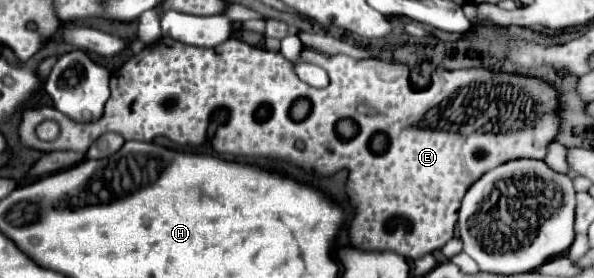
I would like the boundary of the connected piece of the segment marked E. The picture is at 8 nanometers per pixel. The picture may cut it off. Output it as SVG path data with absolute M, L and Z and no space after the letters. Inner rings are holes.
M162 37L160 41L144 47L138 55L134 55L132 59L128 59L118 73L112 75L112 95L106 103L106 109L104 109L104 115L94 121L94 123L76 123L72 119L68 119L66 115L62 115L60 111L56 111L54 107L38 107L38 109L28 109L22 117L22 123L20 123L20 139L24 145L32 147L32 149L38 149L42 153L48 153L48 151L66 151L66 149L72 149L72 151L80 151L80 153L86 153L86 149L104 133L108 131L114 131L114 133L120 133L126 141L134 139L134 141L152 141L154 137L158 135L164 135L168 137L172 143L180 145L180 147L190 147L190 149L200 149L200 145L206 141L206 133L208 133L208 127L212 123L212 117L216 111L224 109L228 113L226 121L220 123L216 127L216 133L212 137L212 149L216 153L220 153L222 157L270 157L270 159L286 159L286 161L294 161L300 169L304 171L312 171L316 175L322 175L322 177L330 177L334 175L336 171L340 169L348 169L348 197L352 201L352 209L354 209L354 217L348 225L348 233L350 233L350 239L352 239L352 245L362 249L362 251L394 251L394 253L400 253L404 255L406 259L420 259L428 253L434 253L438 249L444 247L446 241L452 239L454 235L454 225L458 221L458 209L460 209L460 201L464 197L464 193L468 191L468 187L478 179L482 177L486 171L506 163L506 161L512 161L512 159L518 159L518 157L530 157L530 159L544 159L546 153L548 153L548 145L556 139L556 135L560 133L560 125L562 125L562 119L560 119L560 99L558 99L558 89L544 81L544 79L538 79L538 77L528 77L528 75L516 75L516 73L496 73L496 71L488 71L484 67L472 67L472 69L458 69L458 71L446 71L446 69L436 69L432 71L432 81L426 89L412 89L412 83L410 83L410 73L408 69L404 69L404 65L400 63L386 63L382 59L354 59L354 57L348 57L348 55L324 55L320 51L314 51L314 49L304 49L302 53L304 57L308 57L310 63L322 67L326 73L328 73L328 87L324 89L316 89L316 87L310 87L306 85L304 81L300 81L292 69L292 65L282 57L282 53L276 53L276 51L266 51L266 49L258 49L258 47L252 47L240 39L228 39L226 43L214 47L214 49L198 49L198 47L192 47L192 45L180 45L178 41L170 39L170 37ZM296 99L308 99L310 101L310 113L306 119L302 121L292 121L290 119L290 107ZM46 119L52 119L60 125L60 137L56 141L38 141L36 137L36 127L38 123L46 121ZM342 119L350 119L354 123L354 131L352 133L340 133L338 131L338 123ZM502 121L510 121L510 127L512 127L512 121L518 121L518 129L498 129L498 125L502 125ZM296 141L302 141L304 143L304 149L298 149L296 147Z

